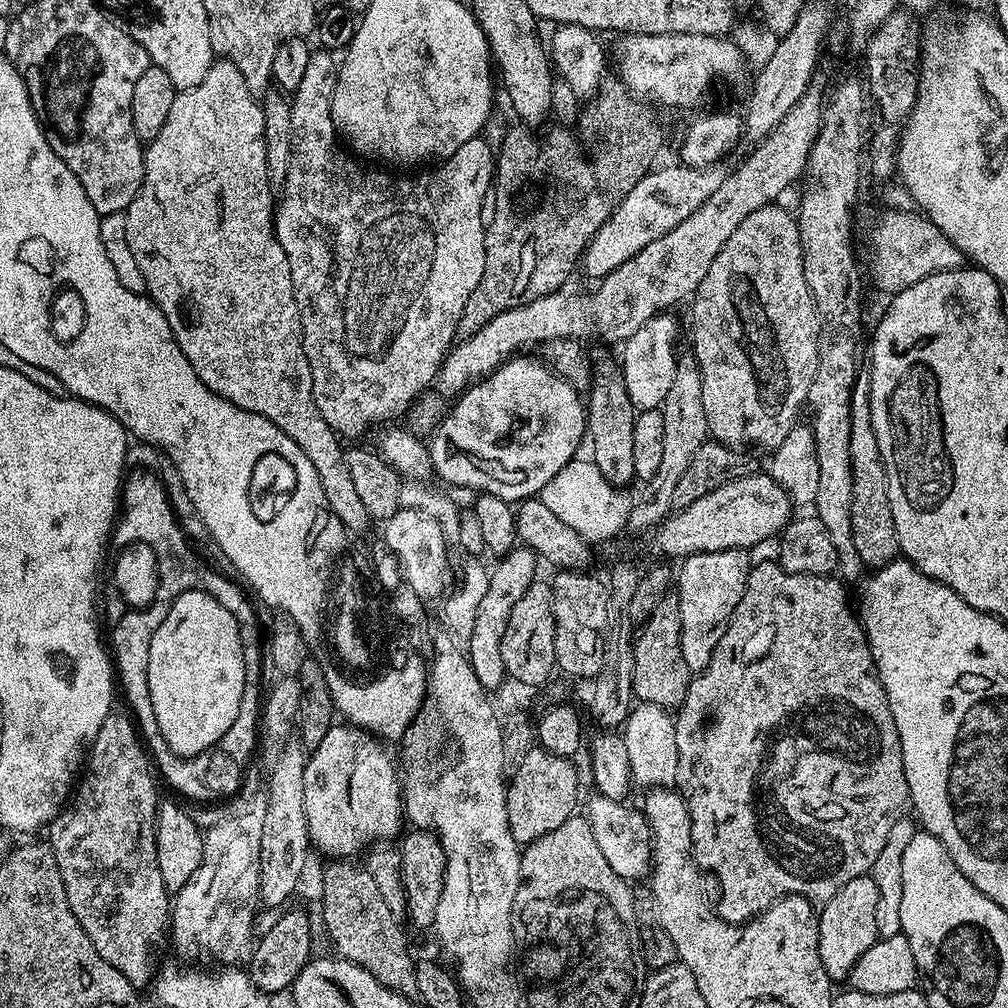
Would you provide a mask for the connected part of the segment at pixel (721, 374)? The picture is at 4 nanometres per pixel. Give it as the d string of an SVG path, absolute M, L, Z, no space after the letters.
M773 202L773 203L770 203L770 204L767 204L767 205L766 205L766 206L762 206L762 207L761 207L761 208L759 208L759 209L758 209L758 210L754 210L754 214L750 214L750 218L746 218L746 219L744 219L744 221L742 221L742 226L738 226L738 230L734 230L734 234L730 234L730 238L726 238L726 246L722 246L722 250L718 250L718 258L714 258L714 262L710 262L710 270L706 270L706 278L702 278L702 282L701 282L701 283L700 283L700 285L698 285L698 287L696 287L696 291L695 291L695 292L693 292L693 293L692 293L692 295L691 295L691 297L690 297L690 305L691 305L691 304L692 304L692 351L690 351L690 352L691 352L691 355L692 355L692 356L693 356L693 357L694 357L694 359L695 359L695 362L696 362L696 364L697 364L697 366L698 366L698 367L699 367L699 368L700 368L700 374L701 374L701 380L702 380L702 405L703 405L703 409L704 409L704 410L705 410L705 414L706 414L706 422L707 422L707 423L708 423L708 436L709 436L709 437L711 437L711 439L714 439L714 440L717 440L717 441L718 441L718 443L719 443L719 444L729 444L729 446L730 446L730 447L732 447L732 448L739 448L739 449L741 449L741 450L748 450L748 449L751 449L751 447L750 447L750 446L751 446L751 444L753 444L753 446L754 446L754 447L756 447L756 448L768 448L768 449L767 449L767 450L775 450L775 448L777 448L777 447L778 447L778 446L782 446L782 442L783 442L783 441L784 441L784 439L785 439L785 438L786 438L786 434L790 434L790 430L791 430L791 429L792 429L792 428L794 428L794 427L796 427L796 425L797 425L797 423L798 423L798 417L796 417L796 415L798 415L798 414L799 414L799 412L800 412L800 408L801 408L801 412L802 412L802 405L803 405L803 404L804 404L804 403L805 403L805 401L807 401L807 398L808 398L808 391L809 391L809 390L810 390L810 382L814 382L814 374L815 374L815 373L816 373L816 371L817 371L817 370L818 370L818 338L819 338L819 337L820 337L820 323L819 323L819 322L818 322L818 318L817 318L817 317L816 317L816 303L815 303L815 302L813 302L813 301L812 301L812 295L811 295L811 294L810 294L810 290L809 290L809 289L808 289L808 287L807 287L807 286L806 286L806 274L805 274L805 273L804 273L804 263L803 263L803 262L802 262L802 246L801 246L801 245L800 245L800 227L799 227L799 226L798 226L798 225L797 225L797 224L796 224L796 216L795 216L795 215L793 215L793 213L791 213L791 214L790 214L790 213L788 213L788 212L787 212L787 210L786 210L786 209L784 209L784 208L779 208L779 207L780 207L780 206L781 206L781 205L780 205L780 204L779 204L779 203L776 203L776 202Z

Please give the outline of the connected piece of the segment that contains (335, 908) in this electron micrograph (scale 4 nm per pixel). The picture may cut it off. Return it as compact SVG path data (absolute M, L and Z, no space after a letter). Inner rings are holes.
M332 862L324 872L324 897L320 904L324 907L324 926L328 930L328 936L332 939L332 944L337 948L339 955L345 960L354 962L362 966L378 982L382 982L390 990L398 994L412 998L416 996L416 983L414 974L416 973L416 960L408 953L408 940L404 937L404 932L400 929L401 921L386 906L386 901L378 891L378 882L363 867L355 868L352 862Z

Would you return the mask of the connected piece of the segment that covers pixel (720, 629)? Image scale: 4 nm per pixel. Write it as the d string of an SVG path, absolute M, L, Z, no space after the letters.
M743 548L699 552L687 557L678 568L678 591L680 593L680 617L682 618L682 658L686 658L689 673L699 674L710 666L710 658L738 606L744 593L749 553Z

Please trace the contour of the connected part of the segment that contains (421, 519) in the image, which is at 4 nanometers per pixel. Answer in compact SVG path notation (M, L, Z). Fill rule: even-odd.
M400 507L389 520L383 521L382 528L384 528L384 540L388 543L387 551L396 557L402 569L403 579L414 590L414 594L418 594L425 602L431 602L435 596L442 595L441 597L443 597L445 595L444 587L447 586L452 572L448 569L449 541L443 534L442 526L424 512Z

